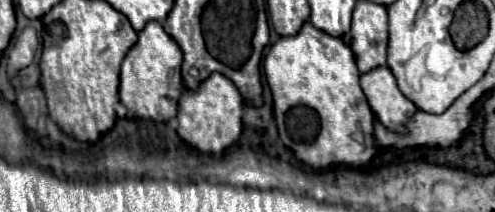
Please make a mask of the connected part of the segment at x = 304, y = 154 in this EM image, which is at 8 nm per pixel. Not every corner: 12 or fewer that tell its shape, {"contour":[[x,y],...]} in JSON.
{"contour":[[306,22],[264,58],[280,140],[364,166],[374,114],[352,50]]}

